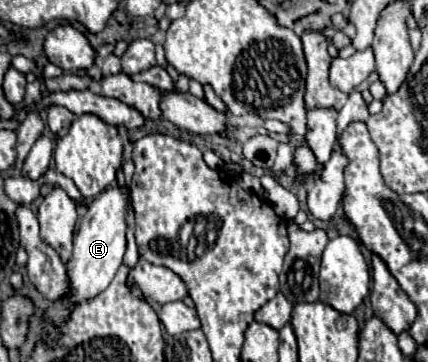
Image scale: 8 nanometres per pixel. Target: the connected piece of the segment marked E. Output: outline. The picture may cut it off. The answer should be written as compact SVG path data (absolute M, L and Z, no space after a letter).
M112 186L100 192L100 196L96 196L92 204L88 206L88 212L80 220L78 234L74 236L74 254L72 254L72 260L68 262L68 278L70 278L72 294L62 298L48 310L52 326L58 326L68 316L72 306L80 304L86 298L96 296L112 282L116 270L122 264L124 252L126 252L126 228L128 228L126 208L128 204L130 204L128 186Z

